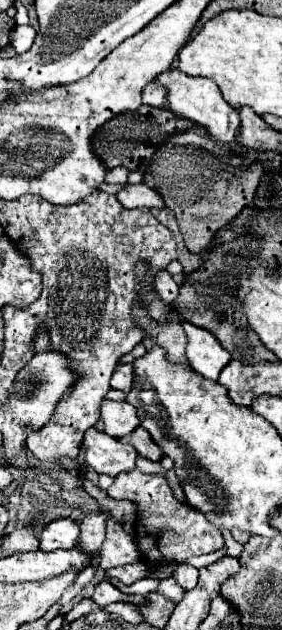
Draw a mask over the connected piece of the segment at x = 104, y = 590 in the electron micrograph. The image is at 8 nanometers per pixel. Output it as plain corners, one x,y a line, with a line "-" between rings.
107,581
97,583
93,599
95,599
99,605
107,605
107,603
115,603
115,601
131,601
131,603
143,603
143,601
145,601
143,595
123,595
117,587
113,587
113,585
107,583

